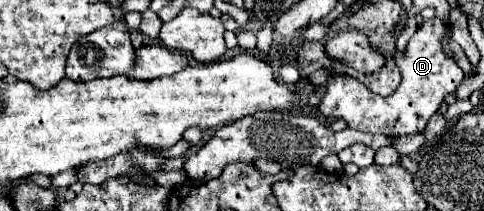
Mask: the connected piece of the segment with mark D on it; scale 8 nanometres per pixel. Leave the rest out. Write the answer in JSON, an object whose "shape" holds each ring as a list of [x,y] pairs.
{"shape":[[[434,16],[432,20],[422,22],[404,52],[396,50],[394,62],[402,70],[402,82],[390,98],[374,94],[370,88],[348,74],[332,74],[326,84],[326,94],[320,102],[320,112],[326,118],[342,118],[348,128],[370,134],[384,134],[394,138],[402,134],[422,132],[444,98],[448,94],[456,94],[456,88],[462,82],[462,70],[450,56],[444,54],[442,38],[452,38],[452,28]]]}

